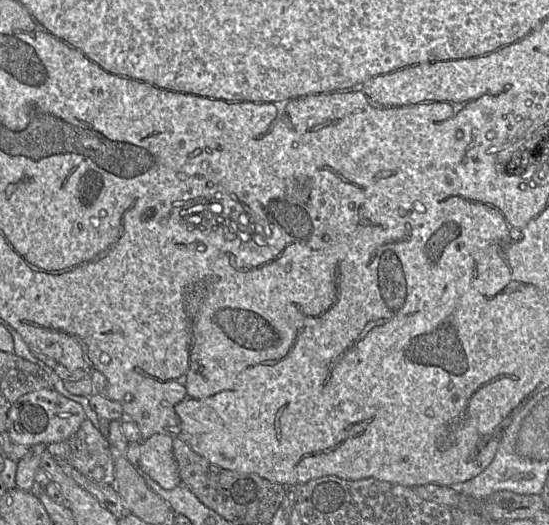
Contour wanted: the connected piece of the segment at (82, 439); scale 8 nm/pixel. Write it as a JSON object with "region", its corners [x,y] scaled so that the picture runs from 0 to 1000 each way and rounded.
{"region":[[[158,796],[133,830],[87,846],[86,859],[111,888],[126,886],[175,920],[208,926],[209,880],[197,840]]]}

